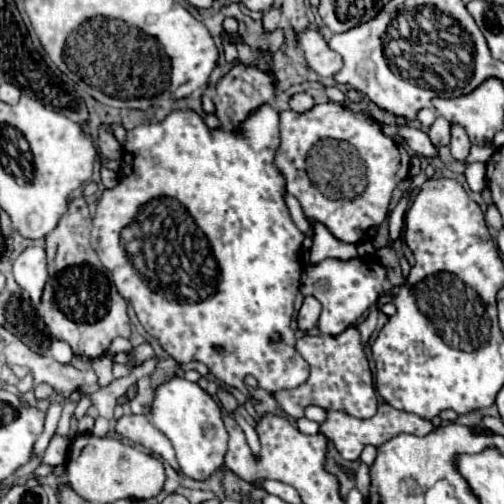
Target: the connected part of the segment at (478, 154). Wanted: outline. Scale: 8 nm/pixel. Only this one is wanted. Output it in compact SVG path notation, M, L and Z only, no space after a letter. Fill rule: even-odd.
M489 142L481 144L481 146L473 146L471 154L465 160L465 164L471 164L471 162L483 162L485 164L493 156L493 152L495 152L495 146L489 144Z

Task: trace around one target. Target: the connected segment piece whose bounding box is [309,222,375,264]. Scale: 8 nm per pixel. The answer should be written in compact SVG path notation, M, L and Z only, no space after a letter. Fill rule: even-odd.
M309 222L313 226L313 246L309 250L309 258L313 264L323 262L325 258L363 258L363 256L373 256L375 248L367 242L361 244L345 244L337 242L321 222Z

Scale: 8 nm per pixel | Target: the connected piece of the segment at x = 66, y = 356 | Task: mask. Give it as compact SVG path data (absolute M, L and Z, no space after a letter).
M53 340L53 342L51 342L49 353L57 362L63 362L63 364L71 362L74 357L71 347L66 342L59 340Z

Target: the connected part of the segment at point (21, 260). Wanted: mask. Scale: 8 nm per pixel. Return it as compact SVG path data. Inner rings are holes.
M27 248L13 264L13 274L17 284L29 294L33 304L41 302L41 290L49 278L49 268L45 266L45 248Z

